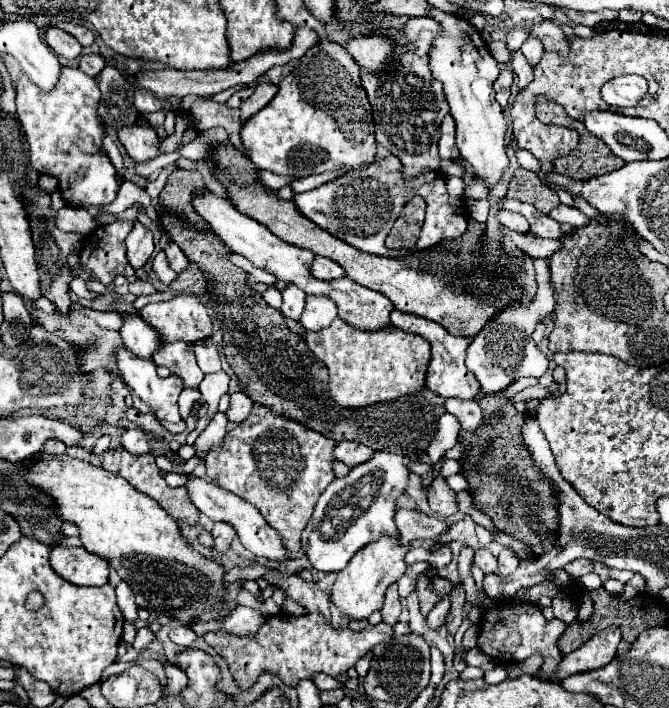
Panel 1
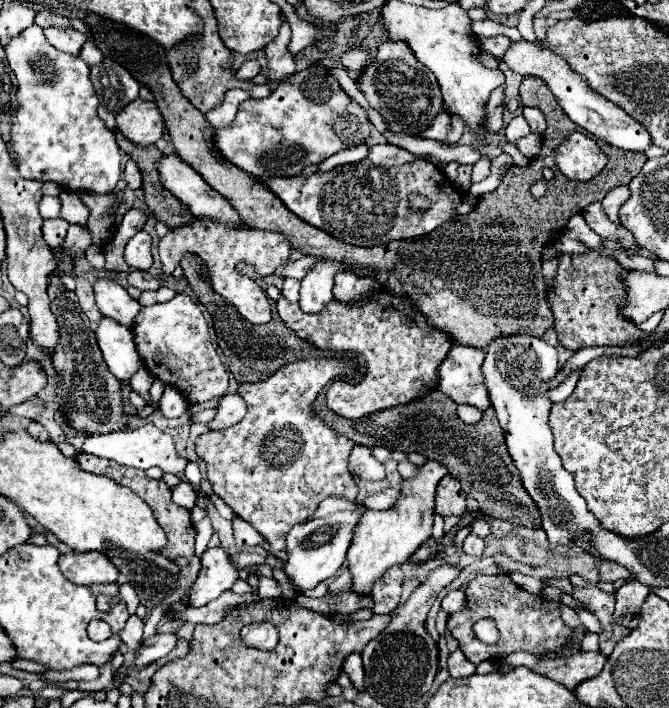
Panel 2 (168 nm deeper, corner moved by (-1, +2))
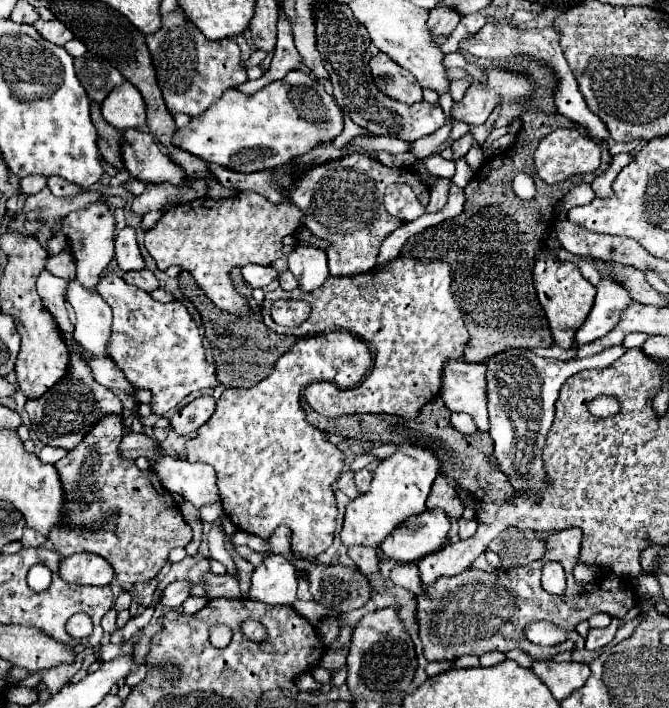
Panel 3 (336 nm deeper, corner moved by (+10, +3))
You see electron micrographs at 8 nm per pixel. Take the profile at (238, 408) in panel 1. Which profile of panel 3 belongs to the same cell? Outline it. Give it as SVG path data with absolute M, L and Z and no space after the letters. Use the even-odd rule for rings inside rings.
M199 396L185 408L169 416L169 424L179 436L193 436L213 416L213 412L215 412L215 398Z

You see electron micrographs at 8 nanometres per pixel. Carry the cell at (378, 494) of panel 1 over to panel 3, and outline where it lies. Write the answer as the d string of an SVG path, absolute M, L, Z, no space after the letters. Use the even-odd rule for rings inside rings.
M267 556L251 574L247 598L265 604L293 604L297 590L297 570L285 556Z

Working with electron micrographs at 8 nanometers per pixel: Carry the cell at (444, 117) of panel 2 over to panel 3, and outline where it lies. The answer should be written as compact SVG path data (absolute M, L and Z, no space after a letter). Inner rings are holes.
M321 2L319 6L315 6L313 12L315 12L313 20L315 20L315 34L317 34L317 50L331 76L335 88L333 98L341 108L341 112L349 116L357 126L367 128L373 136L395 136L405 142L413 142L433 134L447 122L445 112L441 110L439 104L427 104L425 100L415 104L401 104L385 96L373 84L373 76L369 68L371 38L365 26L361 26L361 22L355 20L347 4Z

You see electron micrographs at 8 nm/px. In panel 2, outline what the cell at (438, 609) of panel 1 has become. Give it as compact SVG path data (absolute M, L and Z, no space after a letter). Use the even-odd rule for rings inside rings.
M456 589L456 591L450 591L444 599L442 599L442 611L446 611L448 615L452 613L460 613L466 609L466 593Z

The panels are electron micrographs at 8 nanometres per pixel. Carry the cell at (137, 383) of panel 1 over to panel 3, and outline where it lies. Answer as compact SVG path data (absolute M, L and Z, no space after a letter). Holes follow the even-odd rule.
M71 280L65 288L65 302L77 312L75 338L93 354L105 354L105 342L111 330L109 304L97 294L97 290L83 288L79 280Z

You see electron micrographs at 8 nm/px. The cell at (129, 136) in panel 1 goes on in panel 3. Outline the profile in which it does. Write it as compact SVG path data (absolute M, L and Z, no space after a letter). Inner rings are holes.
M123 82L101 102L101 114L117 130L139 128L145 124L145 102L131 82Z

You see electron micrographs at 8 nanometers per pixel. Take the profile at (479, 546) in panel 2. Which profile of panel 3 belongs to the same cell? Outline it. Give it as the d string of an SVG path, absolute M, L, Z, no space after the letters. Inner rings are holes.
M459 520L459 538L465 540L465 538L471 538L477 530L477 520Z

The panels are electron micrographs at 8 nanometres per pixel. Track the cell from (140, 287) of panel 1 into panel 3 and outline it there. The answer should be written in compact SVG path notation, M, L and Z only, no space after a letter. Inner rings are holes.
M147 268L139 270L139 272L125 272L123 278L125 278L127 284L133 284L133 286L145 290L145 292L153 292L155 288L159 288L157 276L151 270L147 270Z

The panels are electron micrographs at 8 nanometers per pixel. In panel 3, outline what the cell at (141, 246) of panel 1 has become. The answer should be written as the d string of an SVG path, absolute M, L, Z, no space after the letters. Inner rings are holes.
M123 228L119 234L117 234L117 240L115 240L115 260L117 260L117 266L123 270L123 272L129 272L129 270L141 270L145 268L145 262L143 262L143 256L139 252L139 246L137 246L137 240L135 240L135 230L133 228Z

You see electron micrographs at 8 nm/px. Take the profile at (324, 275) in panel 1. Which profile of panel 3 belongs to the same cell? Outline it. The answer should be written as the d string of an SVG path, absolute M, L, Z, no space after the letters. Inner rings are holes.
M249 264L241 268L241 274L251 288L265 288L273 282L273 278L279 276L271 266L257 266L257 264Z

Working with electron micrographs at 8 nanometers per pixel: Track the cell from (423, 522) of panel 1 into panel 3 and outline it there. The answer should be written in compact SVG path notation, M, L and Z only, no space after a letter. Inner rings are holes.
M343 472L337 480L337 488L347 494L351 500L357 498L357 488L355 488L355 482L353 482L353 472Z

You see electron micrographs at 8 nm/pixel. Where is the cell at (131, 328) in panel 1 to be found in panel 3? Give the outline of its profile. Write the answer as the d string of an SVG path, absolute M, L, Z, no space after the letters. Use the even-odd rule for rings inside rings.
M101 196L87 208L71 212L63 220L63 228L61 228L69 242L75 264L77 264L77 280L85 288L95 288L99 284L101 272L115 258L115 216L113 216L111 208L105 204L105 200L107 200L107 196Z

